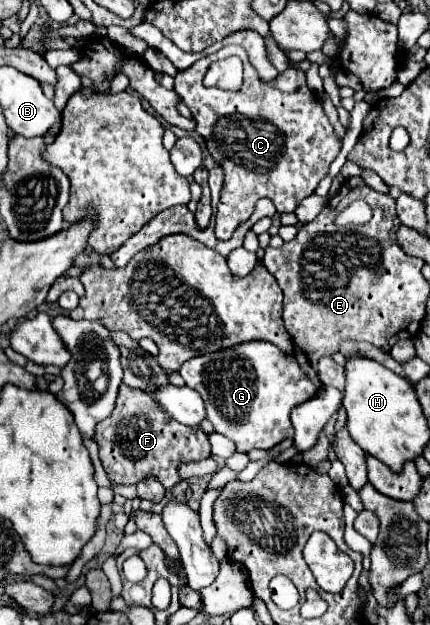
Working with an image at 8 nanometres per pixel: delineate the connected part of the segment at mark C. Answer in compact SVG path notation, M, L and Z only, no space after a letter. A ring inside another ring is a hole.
M227 45L221 51L199 59L187 71L179 71L177 77L175 77L175 93L193 113L193 119L197 123L197 133L205 139L209 155L225 171L225 183L223 183L223 191L221 191L217 225L215 225L215 237L221 239L221 241L231 239L233 231L253 215L255 203L261 197L271 199L277 213L293 213L305 197L315 193L317 183L327 175L331 163L341 151L341 141L337 139L337 135L335 135L335 131L331 127L325 111L323 111L319 95L315 95L307 87L305 73L289 67L285 73L277 75L271 83L263 83L259 79L259 75L255 73L255 67L249 63L247 51L239 45ZM229 55L237 55L243 61L245 79L243 79L241 91L231 93L231 91L205 87L203 77L207 73L209 65L213 61L225 59Z

